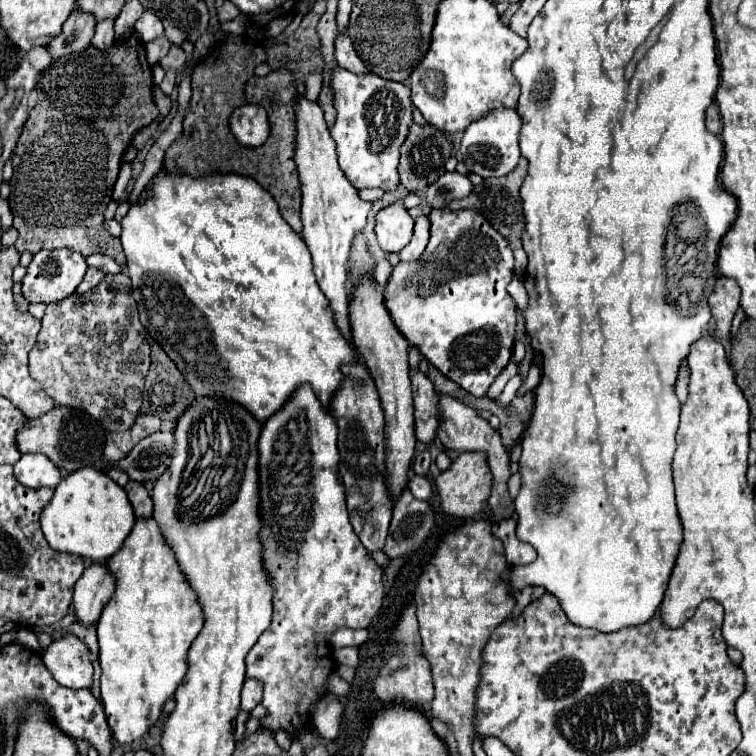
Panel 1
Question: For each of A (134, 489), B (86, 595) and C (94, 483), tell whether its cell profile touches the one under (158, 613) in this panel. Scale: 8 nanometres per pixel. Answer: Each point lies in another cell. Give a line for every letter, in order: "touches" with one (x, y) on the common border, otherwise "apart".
A: touches (144, 516)
B: touches (111, 594)
C: touches (123, 542)

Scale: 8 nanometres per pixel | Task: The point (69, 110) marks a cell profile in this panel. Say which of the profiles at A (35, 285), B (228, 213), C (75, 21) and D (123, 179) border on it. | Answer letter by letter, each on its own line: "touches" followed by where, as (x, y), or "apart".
A: touches (61, 247)
B: touches (123, 251)
C: touches (73, 52)
D: touches (115, 181)

